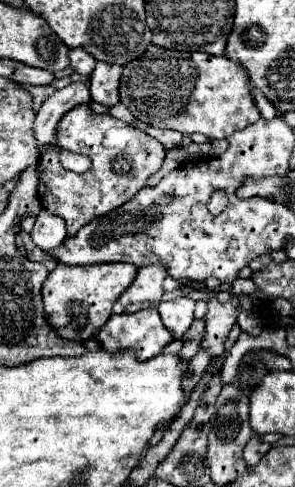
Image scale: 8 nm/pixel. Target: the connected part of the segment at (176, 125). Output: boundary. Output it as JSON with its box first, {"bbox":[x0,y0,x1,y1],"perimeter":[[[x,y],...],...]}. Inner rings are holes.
{"bbox":[119,45,261,141],"perimeter":[[[151,45],[141,57],[129,61],[123,67],[121,83],[119,83],[119,99],[121,103],[143,123],[149,123],[159,129],[173,129],[183,135],[203,133],[211,141],[213,139],[227,139],[235,131],[241,131],[253,125],[261,115],[251,97],[251,83],[249,75],[239,63],[233,63],[225,55],[213,57],[205,53],[191,53],[191,51],[173,51],[161,49]]]}

